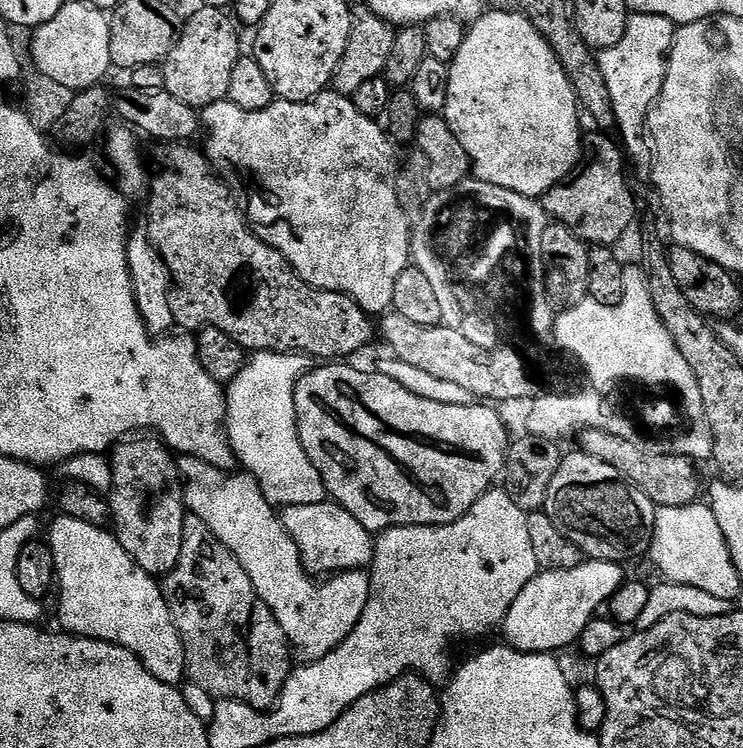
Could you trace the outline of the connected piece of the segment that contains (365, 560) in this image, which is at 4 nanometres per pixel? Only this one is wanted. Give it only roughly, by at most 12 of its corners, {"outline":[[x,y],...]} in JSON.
{"outline":[[290,506],[282,519],[313,577],[371,565],[373,533],[350,510]]}

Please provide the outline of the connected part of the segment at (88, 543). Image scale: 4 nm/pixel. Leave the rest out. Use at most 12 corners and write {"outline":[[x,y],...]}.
{"outline":[[57,515],[60,624],[158,682],[186,676],[157,577],[107,527]]}

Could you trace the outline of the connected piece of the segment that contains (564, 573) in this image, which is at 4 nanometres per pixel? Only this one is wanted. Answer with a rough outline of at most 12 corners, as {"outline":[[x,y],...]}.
{"outline":[[588,558],[537,572],[502,625],[519,652],[559,653],[626,583]]}

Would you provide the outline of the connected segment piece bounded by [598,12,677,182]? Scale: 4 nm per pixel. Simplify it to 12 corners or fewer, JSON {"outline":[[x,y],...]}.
{"outline":[[629,15],[598,56],[619,143],[652,178],[648,111],[660,97],[677,25]]}

